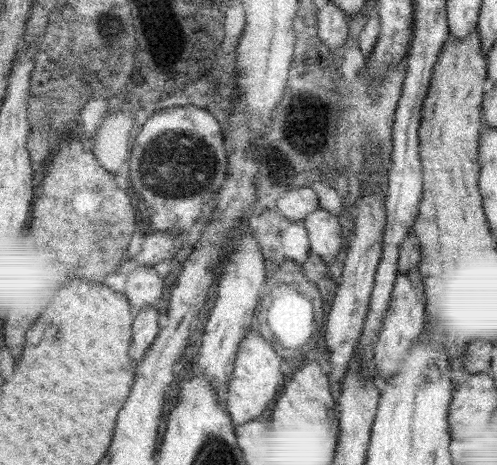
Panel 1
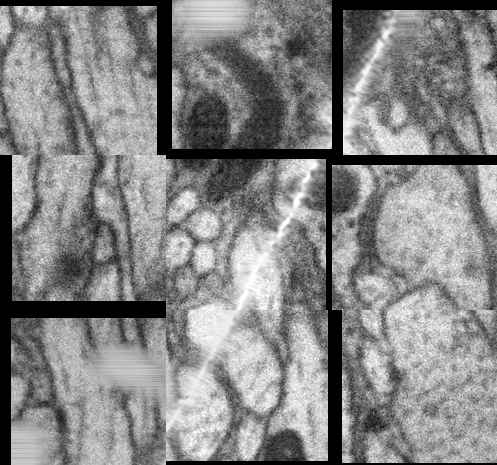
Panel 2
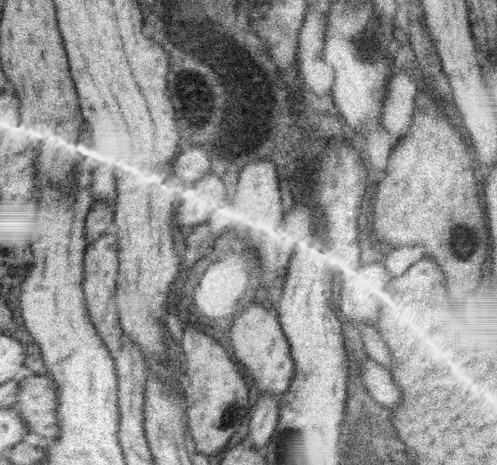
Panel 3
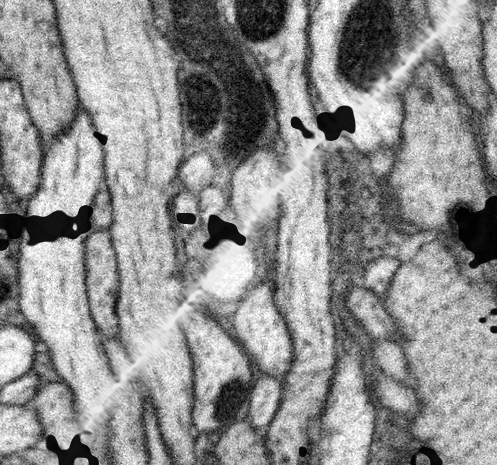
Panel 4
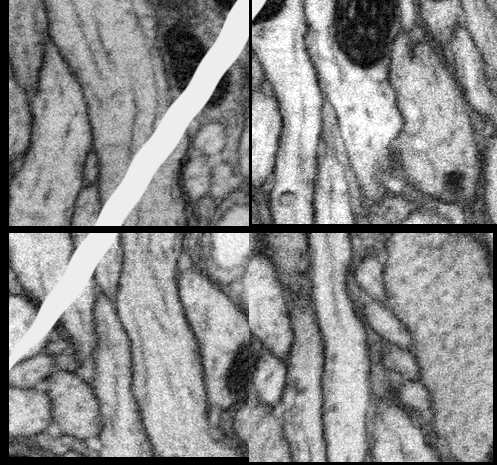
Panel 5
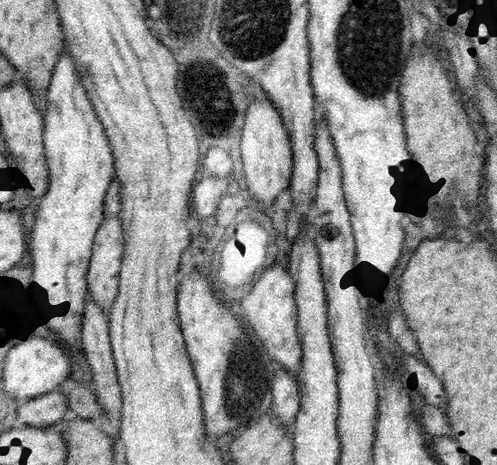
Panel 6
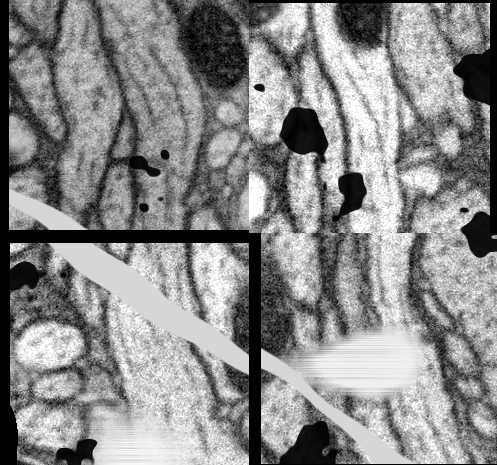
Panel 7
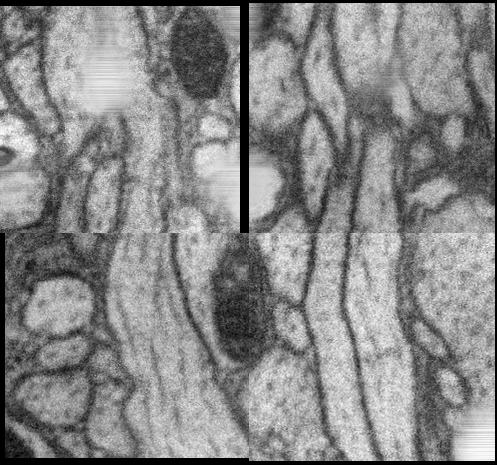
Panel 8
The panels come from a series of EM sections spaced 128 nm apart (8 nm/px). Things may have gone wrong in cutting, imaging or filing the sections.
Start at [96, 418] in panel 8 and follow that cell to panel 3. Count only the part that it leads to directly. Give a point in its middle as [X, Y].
[36, 402]

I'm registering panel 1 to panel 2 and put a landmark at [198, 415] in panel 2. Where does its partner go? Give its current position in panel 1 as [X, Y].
[299, 410]

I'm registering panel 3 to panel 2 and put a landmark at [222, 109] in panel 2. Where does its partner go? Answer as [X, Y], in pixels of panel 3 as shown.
[204, 93]

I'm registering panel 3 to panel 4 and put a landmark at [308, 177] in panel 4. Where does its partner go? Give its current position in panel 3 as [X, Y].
[309, 191]

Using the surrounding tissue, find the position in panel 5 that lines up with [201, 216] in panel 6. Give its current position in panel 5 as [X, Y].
[195, 185]

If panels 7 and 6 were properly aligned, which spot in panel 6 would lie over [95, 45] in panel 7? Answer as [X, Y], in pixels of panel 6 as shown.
[85, 77]

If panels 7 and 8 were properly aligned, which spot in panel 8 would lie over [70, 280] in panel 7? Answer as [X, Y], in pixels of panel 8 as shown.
[75, 247]

